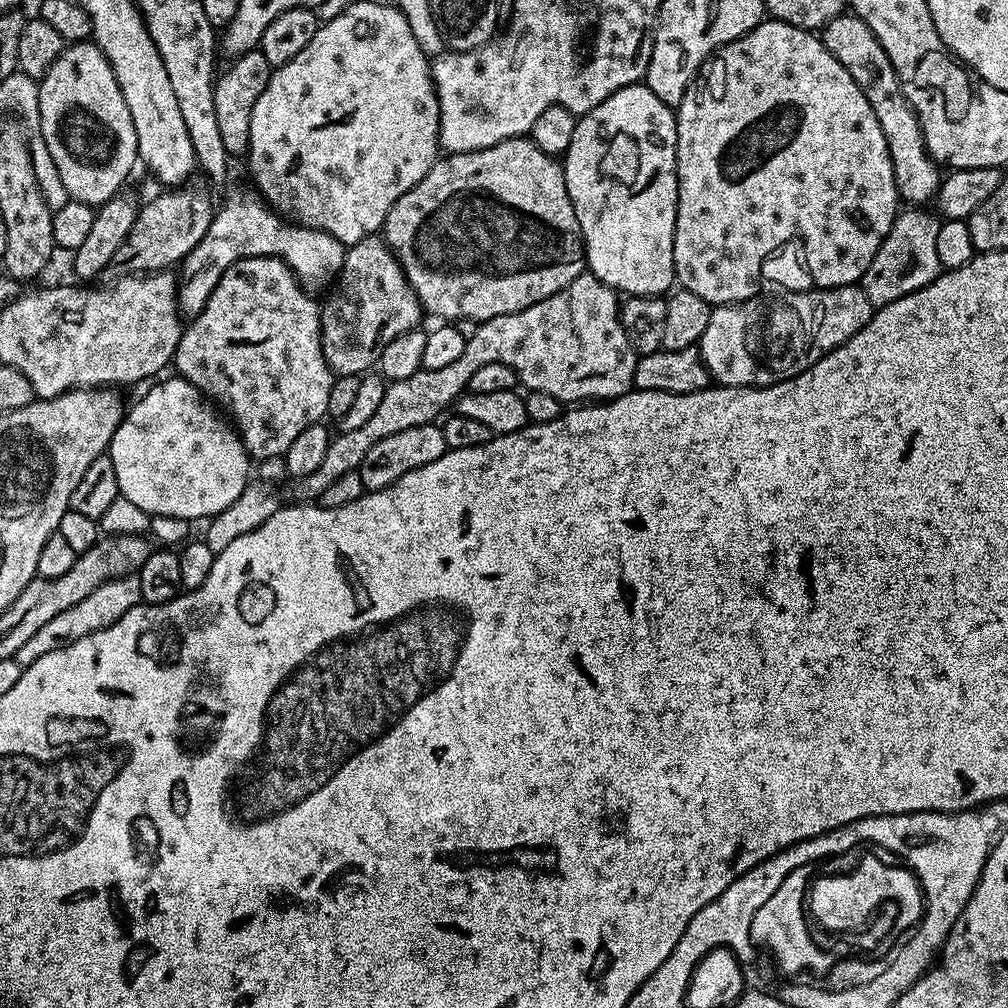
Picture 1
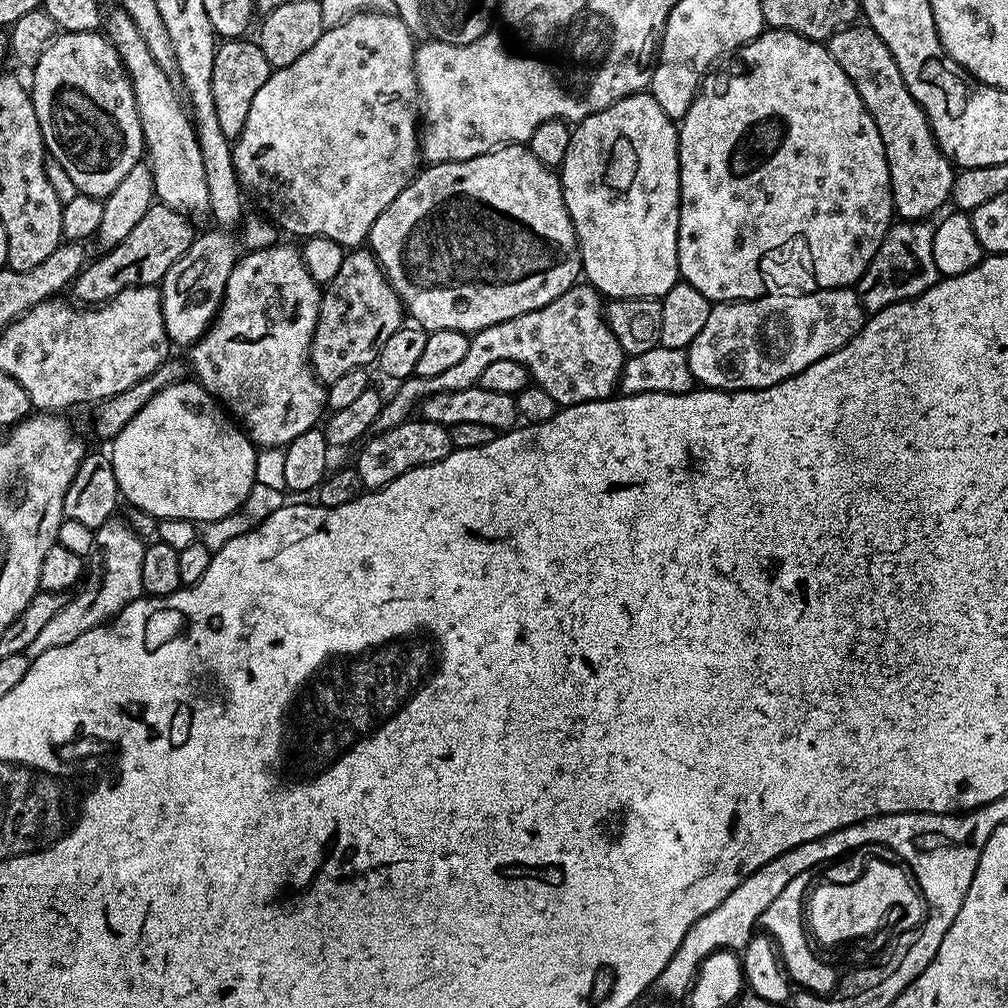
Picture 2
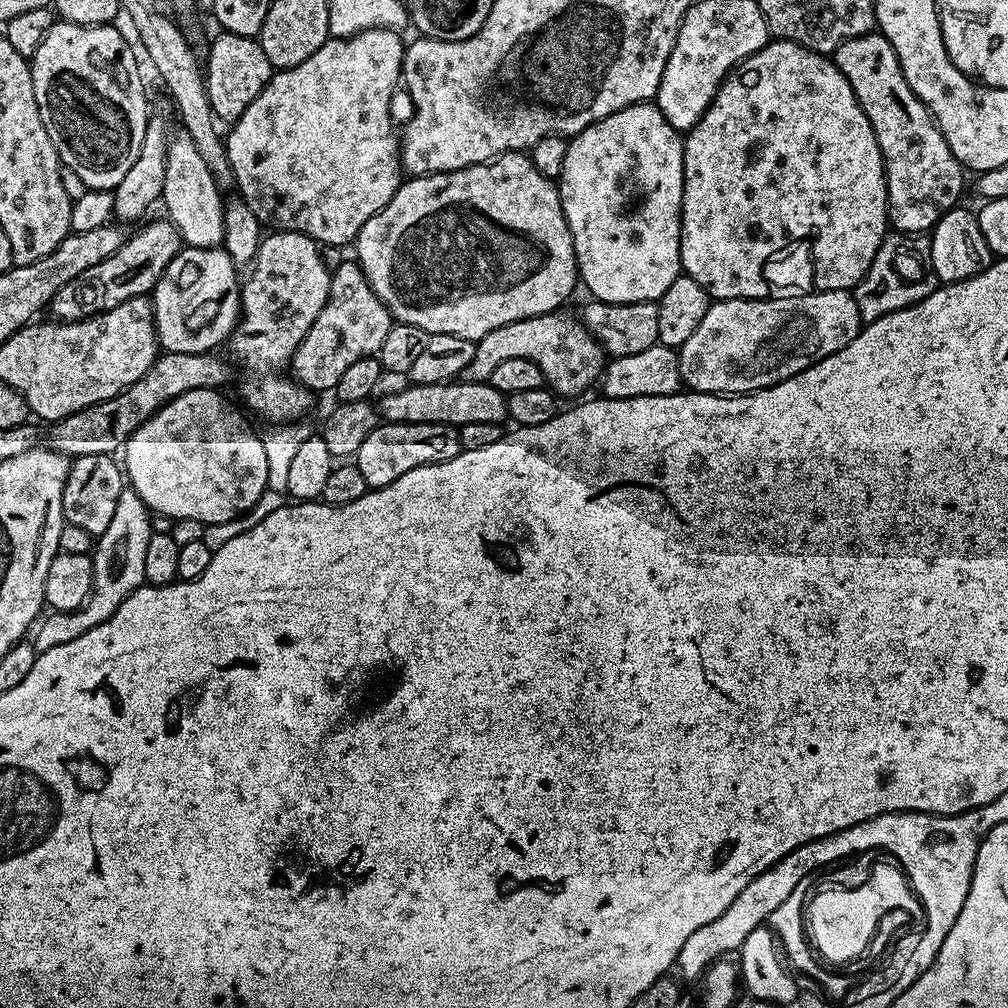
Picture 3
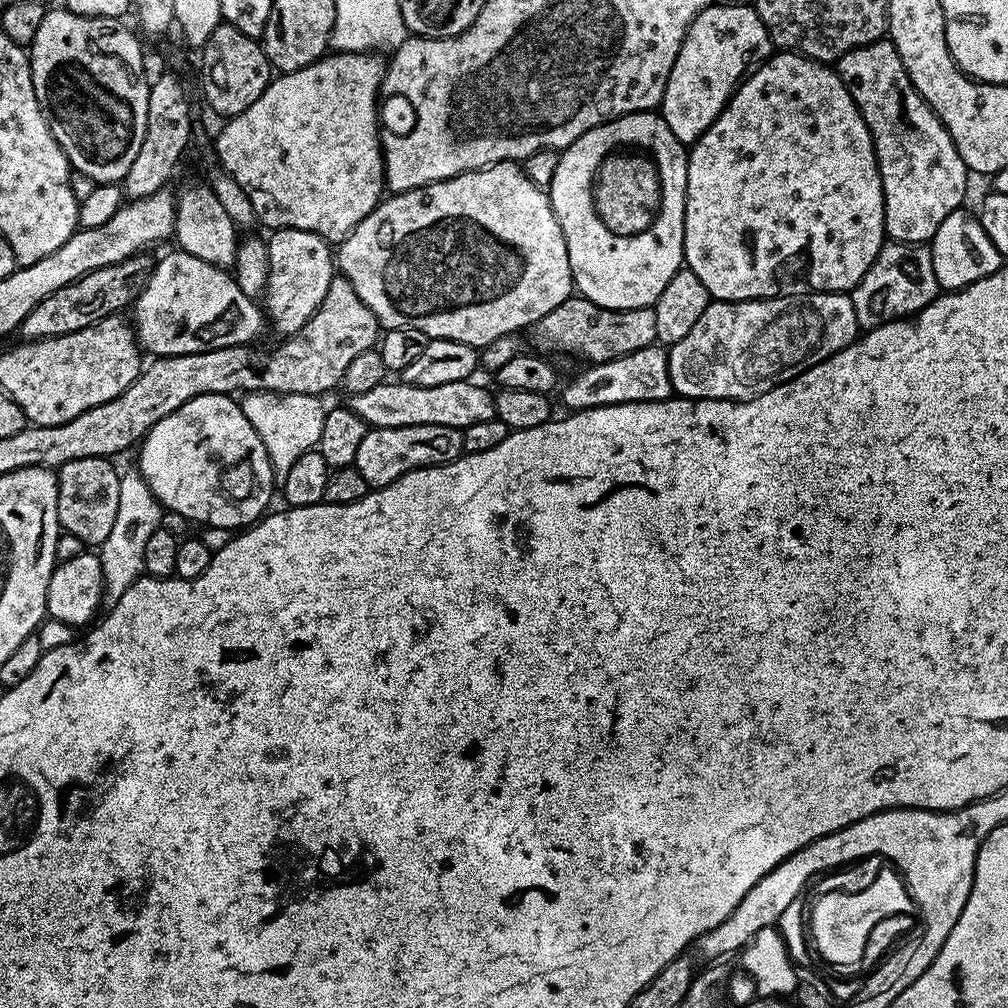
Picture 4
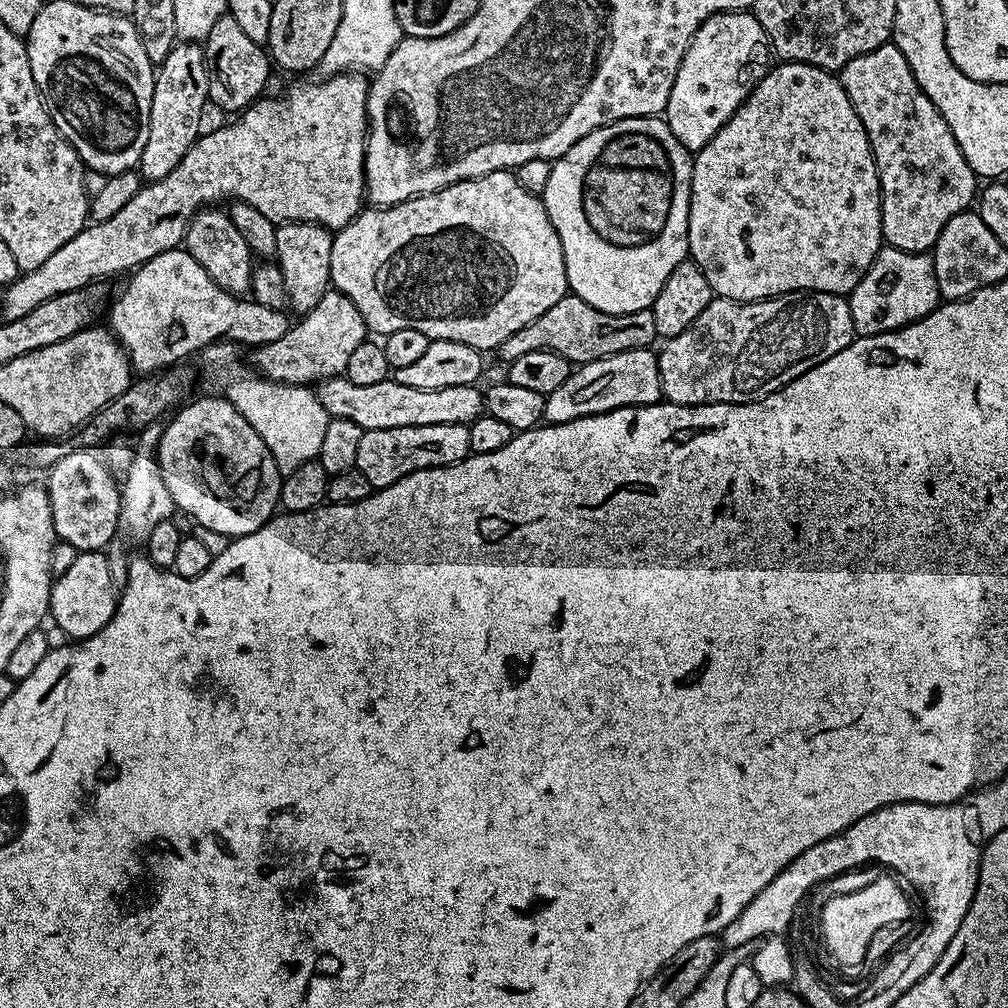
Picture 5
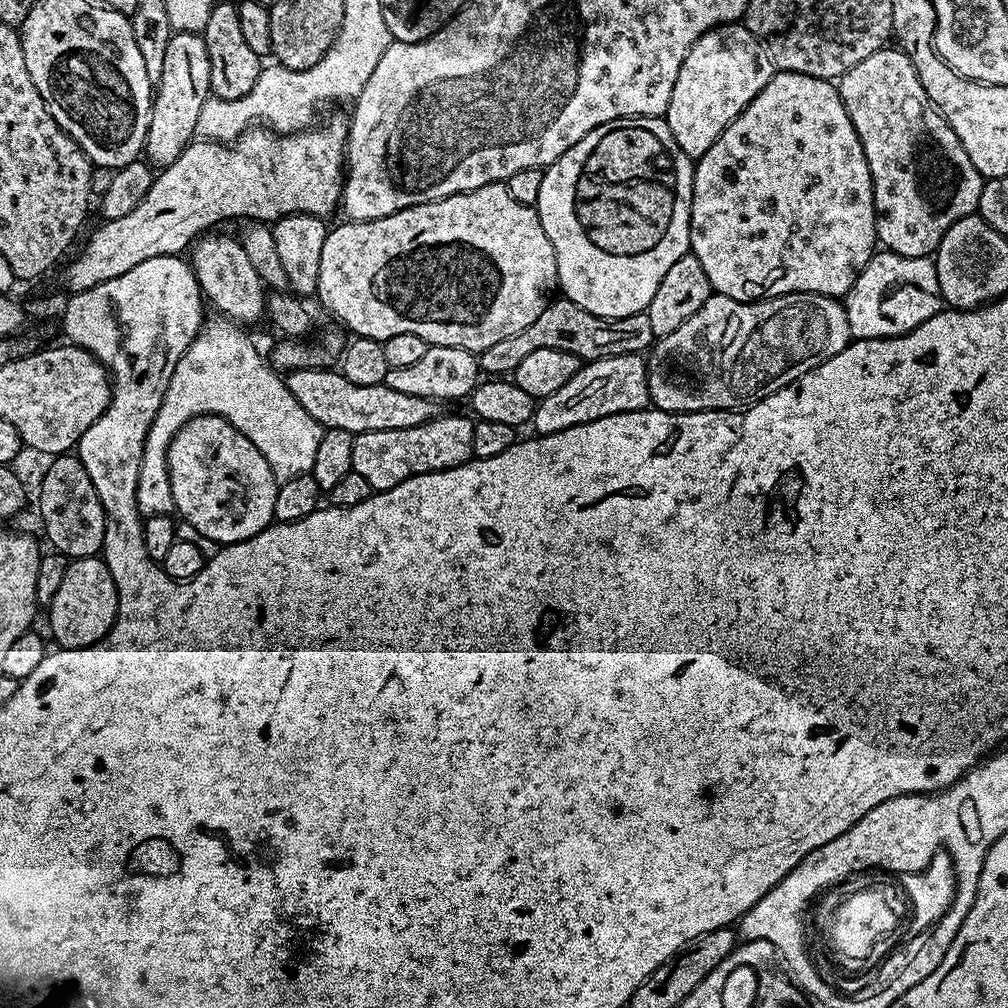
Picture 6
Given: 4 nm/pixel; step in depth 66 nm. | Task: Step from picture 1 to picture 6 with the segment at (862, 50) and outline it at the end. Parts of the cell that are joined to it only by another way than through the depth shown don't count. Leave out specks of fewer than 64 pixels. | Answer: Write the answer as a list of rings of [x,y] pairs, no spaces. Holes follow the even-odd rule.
[[[896,46],[879,48],[870,58],[858,62],[838,81],[840,97],[854,122],[854,130],[862,142],[866,162],[870,166],[876,207],[876,239],[887,251],[918,258],[932,256],[940,239],[962,218],[973,215],[979,209],[980,195],[985,177],[970,162],[970,154],[962,150],[958,134],[950,130],[944,115],[926,98],[922,82],[910,62],[910,58]]]

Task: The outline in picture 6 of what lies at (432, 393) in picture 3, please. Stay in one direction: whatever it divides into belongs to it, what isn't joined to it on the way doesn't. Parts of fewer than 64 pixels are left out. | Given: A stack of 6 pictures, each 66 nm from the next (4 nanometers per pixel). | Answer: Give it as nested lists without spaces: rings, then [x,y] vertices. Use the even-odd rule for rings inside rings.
[[[303,368],[290,372],[287,373],[286,383],[300,405],[325,429],[337,428],[353,434],[374,430],[402,430],[422,426],[442,412],[437,401],[418,398],[414,394],[402,394],[402,390],[394,390],[386,383],[358,386],[332,368]]]

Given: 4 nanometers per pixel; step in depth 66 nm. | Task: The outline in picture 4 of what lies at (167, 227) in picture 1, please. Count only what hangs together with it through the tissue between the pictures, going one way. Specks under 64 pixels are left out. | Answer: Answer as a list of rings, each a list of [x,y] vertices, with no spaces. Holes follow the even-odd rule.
[[[137,254],[126,258],[117,264],[102,266],[98,270],[90,270],[82,278],[78,278],[72,284],[67,284],[62,290],[54,290],[50,298],[42,298],[30,314],[20,323],[18,336],[21,341],[45,340],[51,336],[62,334],[74,334],[103,316],[117,315],[121,310],[133,303],[139,296],[141,288],[150,278],[154,267],[153,257],[148,254]]]

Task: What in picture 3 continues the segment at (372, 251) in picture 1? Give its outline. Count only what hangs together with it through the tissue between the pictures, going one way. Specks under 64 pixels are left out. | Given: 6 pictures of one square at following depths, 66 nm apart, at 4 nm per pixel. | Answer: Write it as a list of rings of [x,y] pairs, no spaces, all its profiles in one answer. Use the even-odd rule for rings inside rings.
[[[352,258],[343,260],[331,269],[332,281],[326,306],[322,306],[306,338],[302,338],[298,350],[294,350],[292,355],[292,379],[313,394],[331,393],[338,378],[342,378],[342,373],[352,363],[358,362],[358,358],[376,356],[382,342],[386,342],[386,334],[390,334],[394,323],[388,307],[380,301],[378,294],[374,294],[360,265]]]

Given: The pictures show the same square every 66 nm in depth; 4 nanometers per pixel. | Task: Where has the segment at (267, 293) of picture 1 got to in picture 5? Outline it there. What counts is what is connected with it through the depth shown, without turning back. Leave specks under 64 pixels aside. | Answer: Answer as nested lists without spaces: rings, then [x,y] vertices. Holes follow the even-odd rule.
[[[291,222],[279,225],[276,230],[276,254],[275,259],[278,261],[278,267],[282,278],[284,279],[284,286],[288,291],[288,302],[291,308],[291,311],[296,311],[296,314],[303,314],[309,312],[314,306],[318,306],[318,302],[323,298],[325,294],[330,291],[330,281],[328,275],[330,274],[330,246],[332,245],[333,233],[321,226],[321,224],[293,224]]]

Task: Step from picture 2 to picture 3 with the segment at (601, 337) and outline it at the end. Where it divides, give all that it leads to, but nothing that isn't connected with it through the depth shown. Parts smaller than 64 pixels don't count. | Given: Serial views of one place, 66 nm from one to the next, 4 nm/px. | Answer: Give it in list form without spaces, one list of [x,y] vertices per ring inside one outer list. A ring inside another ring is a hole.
[[[564,310],[547,312],[541,316],[522,318],[518,322],[510,322],[506,326],[498,326],[498,330],[490,330],[490,334],[486,334],[481,340],[475,341],[475,345],[474,358],[470,358],[470,366],[466,366],[466,370],[462,373],[463,379],[473,380],[482,384],[488,381],[490,374],[500,363],[506,362],[510,358],[530,358],[530,362],[534,362],[534,366],[538,366],[538,370],[542,370],[545,385],[551,388],[557,397],[560,398],[564,398],[564,396],[576,396],[572,398],[583,397],[585,395],[583,392],[595,380],[597,383],[603,377],[606,367],[604,347],[594,339],[584,323],[577,317],[575,320],[574,317],[567,316]]]

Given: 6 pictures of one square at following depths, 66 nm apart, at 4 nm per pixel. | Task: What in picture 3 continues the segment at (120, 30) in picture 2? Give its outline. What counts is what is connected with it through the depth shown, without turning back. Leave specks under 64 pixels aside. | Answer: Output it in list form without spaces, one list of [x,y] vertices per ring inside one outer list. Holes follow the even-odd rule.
[[[180,130],[168,142],[168,161],[166,162],[166,182],[162,208],[166,211],[167,219],[180,231],[181,241],[189,248],[218,248],[224,242],[224,210],[225,201],[218,185],[210,174],[210,166],[198,154],[198,146]]]

